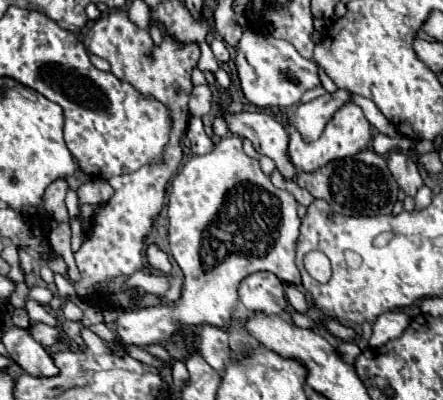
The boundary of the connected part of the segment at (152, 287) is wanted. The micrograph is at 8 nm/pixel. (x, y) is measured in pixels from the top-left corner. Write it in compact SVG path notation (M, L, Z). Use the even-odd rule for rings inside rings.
M137 271L124 283L124 288L137 286L147 293L162 296L168 290L168 279L166 275L158 272L152 272L149 275L143 271Z

